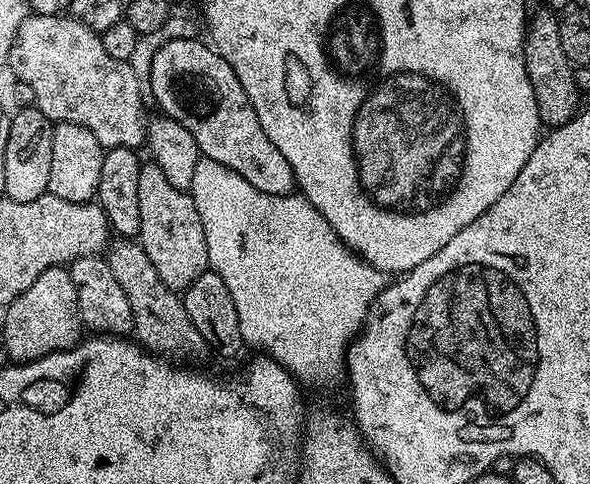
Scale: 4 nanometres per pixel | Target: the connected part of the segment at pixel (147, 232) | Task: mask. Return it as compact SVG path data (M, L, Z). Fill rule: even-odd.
M144 164L140 168L140 232L138 238L144 252L148 252L148 260L152 260L160 280L168 284L168 288L175 292L184 292L192 284L192 280L199 278L210 265L208 260L208 240L204 236L204 224L200 220L200 212L196 212L194 199L187 191L172 188L164 177L164 172L157 164Z

